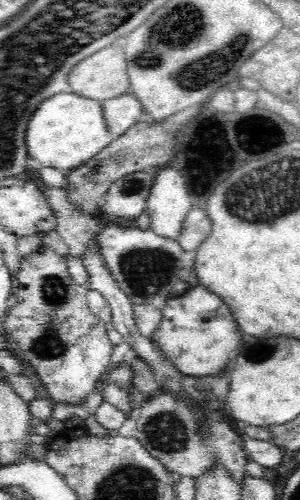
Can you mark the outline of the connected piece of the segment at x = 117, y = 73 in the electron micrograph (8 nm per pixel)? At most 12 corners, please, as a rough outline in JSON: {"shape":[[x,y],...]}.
{"shape":[[123,45],[70,73],[70,93],[100,103],[131,89]]}

